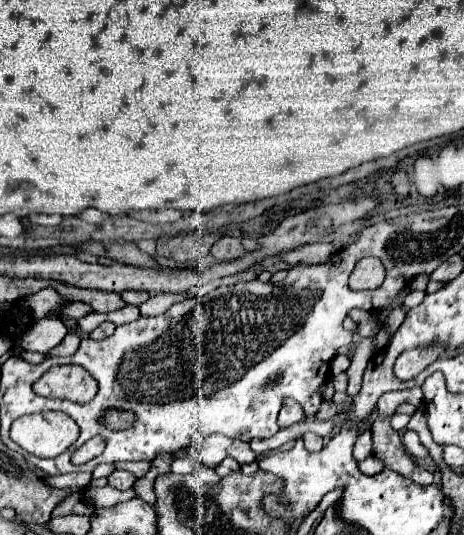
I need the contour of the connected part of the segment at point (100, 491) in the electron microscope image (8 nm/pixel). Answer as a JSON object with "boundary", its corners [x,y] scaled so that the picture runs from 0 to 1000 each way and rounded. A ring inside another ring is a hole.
{"boundary":[[[235,907],[224,910],[190,910],[181,927],[196,933],[207,950],[237,948],[254,940],[272,938],[293,927],[287,916],[254,918]]]}

